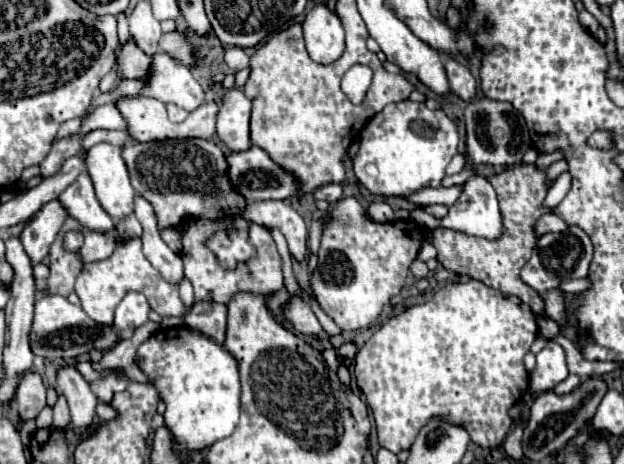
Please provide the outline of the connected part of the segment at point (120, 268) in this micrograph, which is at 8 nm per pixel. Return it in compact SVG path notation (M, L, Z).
M133 237L127 241L121 241L113 255L109 259L103 261L93 261L83 265L77 283L75 283L75 293L81 299L81 307L85 309L85 313L95 319L101 325L111 325L113 321L113 311L117 307L117 303L123 299L123 295L127 291L139 291L149 299L149 305L153 311L157 311L159 315L175 315L175 317L183 317L189 309L183 305L181 297L179 297L179 287L175 283L167 283L163 279L163 275L159 275L159 271L149 263L149 259L143 255L141 251L141 239Z

